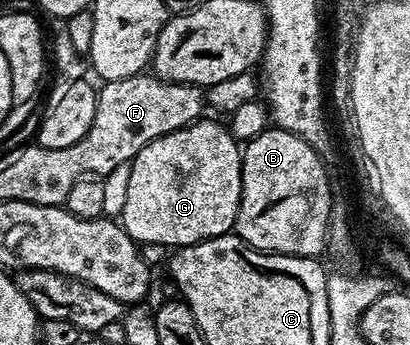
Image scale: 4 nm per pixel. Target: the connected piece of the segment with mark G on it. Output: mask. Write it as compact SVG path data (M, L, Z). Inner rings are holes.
M199 120L189 126L168 132L152 140L129 163L128 196L120 225L127 236L139 244L191 246L221 234L231 233L238 220L238 205L242 199L242 151L237 138L225 125Z

